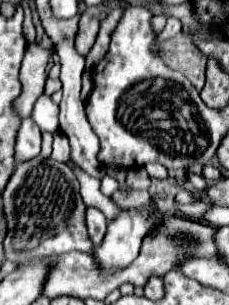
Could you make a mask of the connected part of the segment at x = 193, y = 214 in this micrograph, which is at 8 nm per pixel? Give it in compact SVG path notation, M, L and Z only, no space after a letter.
M195 202L186 205L177 203L177 208L179 214L188 218L195 218L196 220L202 220L202 216L208 210L208 206L204 202Z

